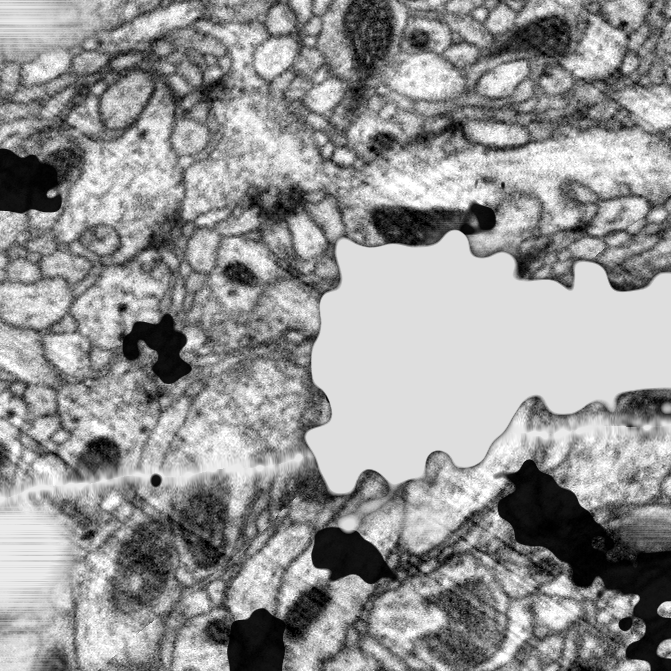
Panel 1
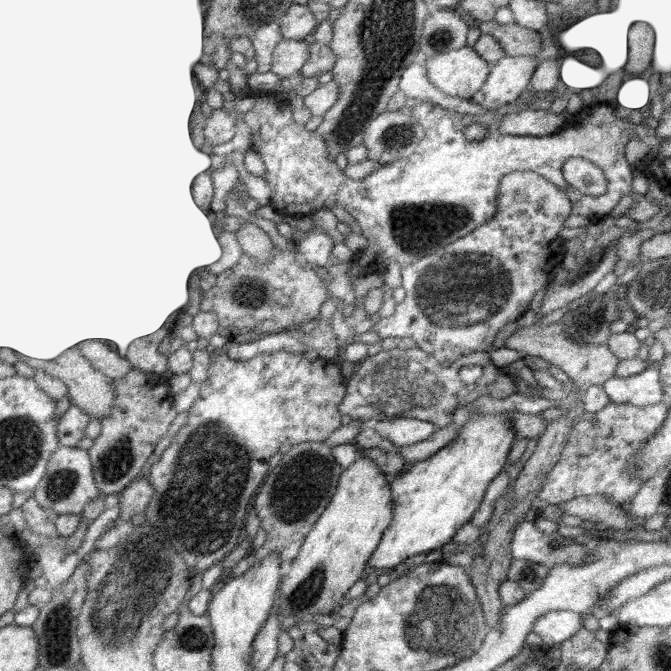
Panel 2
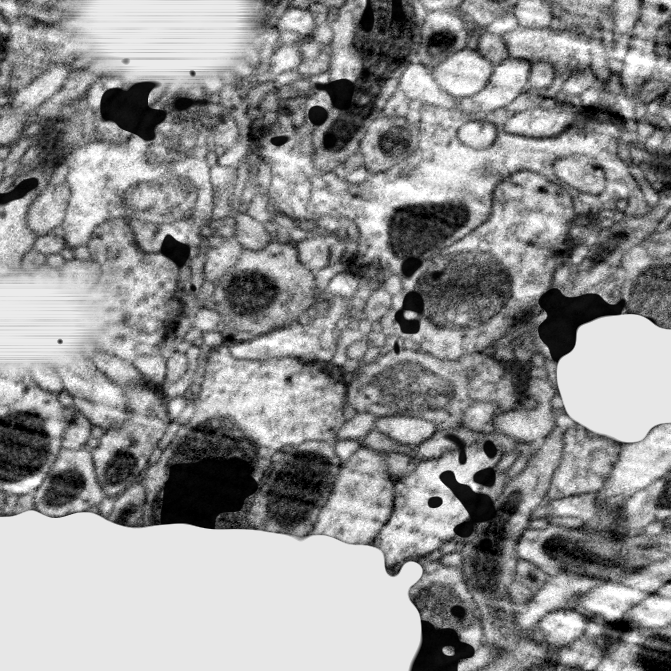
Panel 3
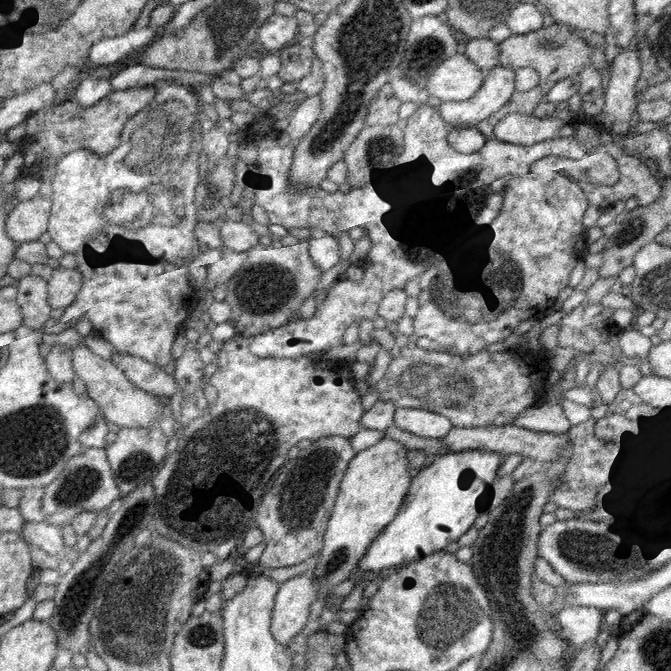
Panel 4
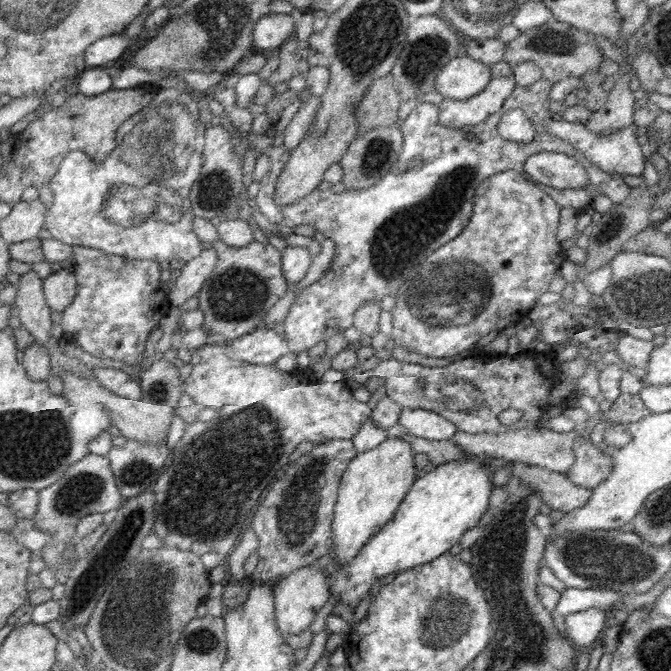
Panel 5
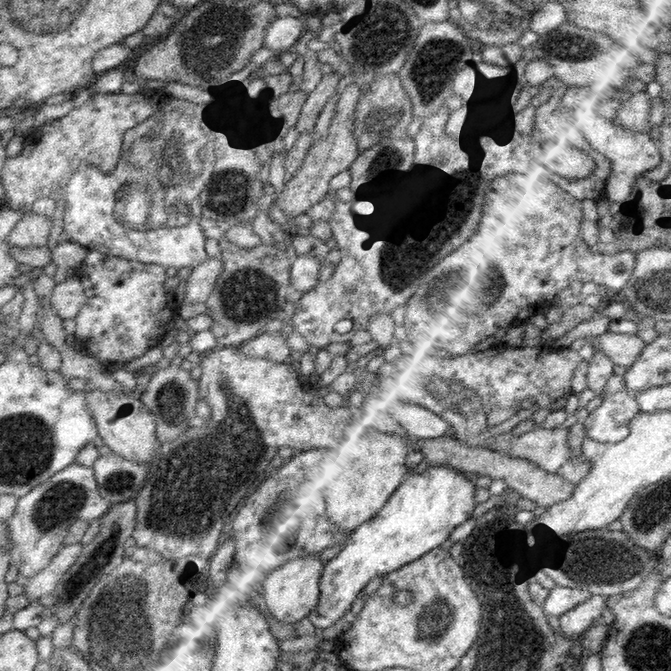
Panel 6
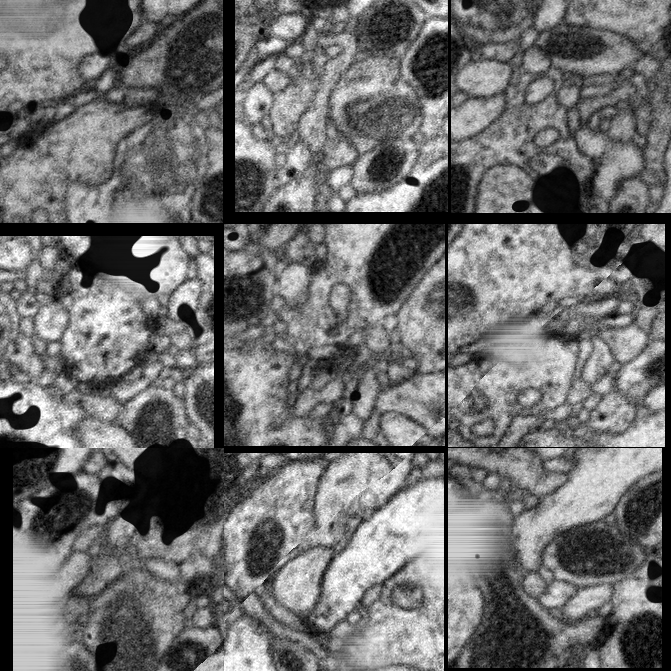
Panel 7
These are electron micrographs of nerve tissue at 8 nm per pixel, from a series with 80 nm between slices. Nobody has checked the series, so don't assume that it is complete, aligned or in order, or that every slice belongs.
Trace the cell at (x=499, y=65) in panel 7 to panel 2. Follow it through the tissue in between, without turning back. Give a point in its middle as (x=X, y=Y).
(x=462, y=72)

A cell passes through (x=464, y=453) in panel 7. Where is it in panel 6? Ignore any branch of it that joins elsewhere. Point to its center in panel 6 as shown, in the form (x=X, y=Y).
(x=544, y=488)

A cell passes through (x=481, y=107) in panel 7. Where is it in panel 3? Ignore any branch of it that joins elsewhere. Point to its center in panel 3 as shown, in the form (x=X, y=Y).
(x=509, y=79)

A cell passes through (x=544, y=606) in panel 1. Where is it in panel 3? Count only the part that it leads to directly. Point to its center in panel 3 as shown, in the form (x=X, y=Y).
(x=561, y=628)

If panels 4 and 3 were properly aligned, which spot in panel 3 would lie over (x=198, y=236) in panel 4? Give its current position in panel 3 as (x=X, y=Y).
(x=211, y=231)

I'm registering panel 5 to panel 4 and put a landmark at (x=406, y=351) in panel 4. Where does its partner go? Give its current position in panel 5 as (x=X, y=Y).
(x=379, y=358)

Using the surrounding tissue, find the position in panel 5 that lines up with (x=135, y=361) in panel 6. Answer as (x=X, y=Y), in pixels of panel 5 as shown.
(x=124, y=358)

